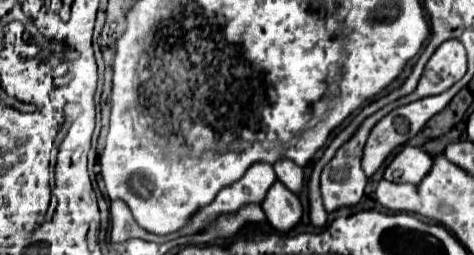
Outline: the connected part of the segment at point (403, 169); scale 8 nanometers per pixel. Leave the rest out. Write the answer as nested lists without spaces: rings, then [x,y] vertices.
[[[403,146],[385,170],[385,180],[397,184],[419,184],[431,170],[433,156],[417,146]]]

